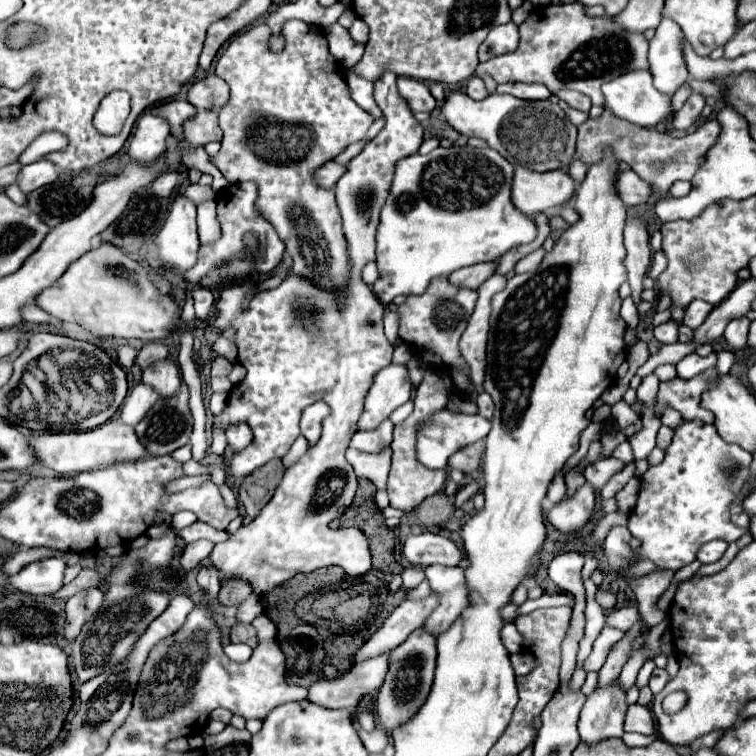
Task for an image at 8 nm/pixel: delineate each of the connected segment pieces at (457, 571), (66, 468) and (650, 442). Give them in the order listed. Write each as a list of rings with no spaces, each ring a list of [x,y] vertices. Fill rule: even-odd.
[[[429,566],[425,568],[425,578],[435,596],[439,598],[439,604],[425,622],[425,626],[431,634],[439,636],[441,632],[445,632],[445,628],[453,624],[453,620],[469,604],[469,590],[461,566],[455,568]]]
[[[109,420],[99,428],[87,430],[87,432],[69,432],[69,434],[41,434],[37,436],[31,446],[37,454],[37,464],[51,468],[59,474],[79,474],[87,470],[97,470],[111,466],[115,462],[127,462],[127,460],[141,460],[149,456],[145,452],[143,444],[139,444],[137,434],[131,426],[123,424],[121,420]]]
[[[647,410],[645,416],[641,416],[641,418],[643,418],[643,428],[641,428],[637,434],[633,434],[633,436],[627,438],[627,442],[629,442],[631,448],[633,448],[635,460],[647,458],[647,456],[651,454],[651,450],[655,448],[655,434],[657,434],[657,430],[659,430],[659,426],[661,426],[661,422],[655,420],[655,418],[649,414],[649,410]]]

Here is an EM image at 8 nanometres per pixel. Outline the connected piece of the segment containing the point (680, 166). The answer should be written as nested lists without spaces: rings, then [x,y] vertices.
[[[603,110],[599,118],[589,118],[585,124],[579,126],[579,138],[577,138],[577,154],[575,158],[581,158],[587,164],[593,164],[601,160],[603,148],[611,146],[615,156],[631,166],[633,172],[637,172],[643,180],[651,182],[655,186],[657,196],[663,196],[669,192],[671,184],[675,180],[691,180],[699,166],[705,162],[707,150],[717,142],[717,136],[721,132],[721,126],[717,120],[707,120],[699,130],[693,134],[687,134],[683,138],[675,138],[667,132],[659,132],[655,128],[643,128],[629,124],[627,120],[621,120]]]

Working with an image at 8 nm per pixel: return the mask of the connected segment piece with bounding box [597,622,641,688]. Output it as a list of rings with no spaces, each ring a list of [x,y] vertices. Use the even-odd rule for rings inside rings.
[[[639,622],[639,624],[635,624],[635,626],[625,634],[625,638],[623,638],[623,640],[619,640],[619,642],[615,644],[613,652],[611,652],[611,654],[609,654],[609,658],[605,660],[603,668],[599,670],[599,684],[597,684],[597,688],[609,686],[613,680],[617,680],[617,678],[619,678],[619,672],[621,672],[623,664],[627,662],[627,654],[629,654],[629,650],[631,650],[631,644],[633,644],[633,640],[637,638],[639,626],[641,626],[641,622]]]

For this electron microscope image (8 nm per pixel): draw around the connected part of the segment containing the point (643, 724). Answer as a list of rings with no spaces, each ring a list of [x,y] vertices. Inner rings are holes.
[[[633,704],[627,710],[627,718],[625,718],[625,732],[641,732],[641,734],[657,734],[655,724],[653,724],[653,716],[649,712],[649,708],[643,708],[639,704]]]

